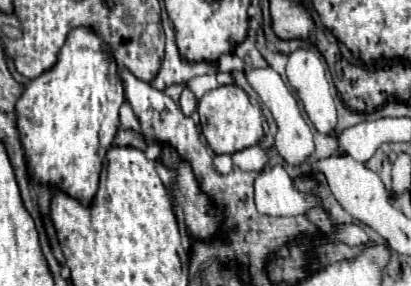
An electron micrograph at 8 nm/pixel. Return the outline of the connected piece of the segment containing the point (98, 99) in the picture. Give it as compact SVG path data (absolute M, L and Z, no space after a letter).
M86 26L74 28L60 50L56 64L44 74L40 74L38 78L30 80L16 104L20 140L26 150L28 166L32 170L34 180L40 184L56 186L68 196L76 198L80 204L88 206L98 190L102 160L116 136L120 124L118 112L124 102L126 98L124 98L122 80L118 76L118 64L114 56L108 54L108 48L100 38L100 34L94 28L86 28Z

